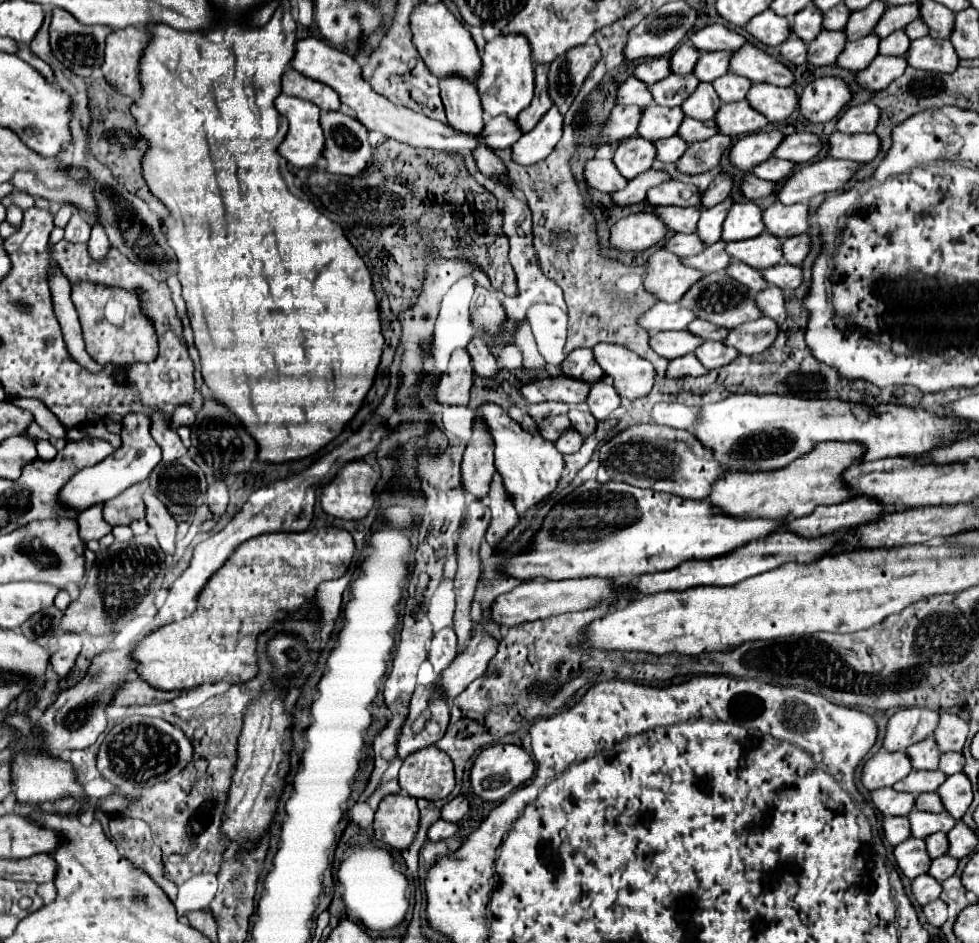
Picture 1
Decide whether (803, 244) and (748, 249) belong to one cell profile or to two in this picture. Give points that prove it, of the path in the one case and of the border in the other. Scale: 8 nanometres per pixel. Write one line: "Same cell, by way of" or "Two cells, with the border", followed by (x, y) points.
Two cells, with the border (783, 240), (783, 262)

